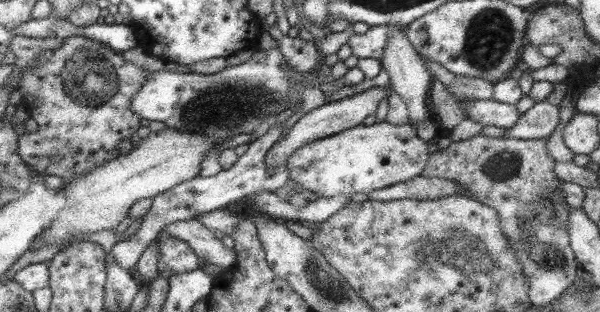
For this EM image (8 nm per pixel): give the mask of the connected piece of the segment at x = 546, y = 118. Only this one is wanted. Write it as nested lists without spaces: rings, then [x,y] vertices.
[[[547,99],[537,102],[521,115],[515,124],[505,128],[509,138],[541,139],[551,135],[560,121],[560,105],[553,105]]]

